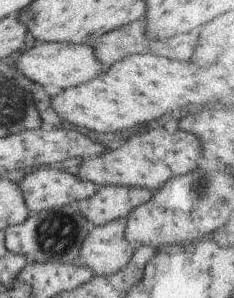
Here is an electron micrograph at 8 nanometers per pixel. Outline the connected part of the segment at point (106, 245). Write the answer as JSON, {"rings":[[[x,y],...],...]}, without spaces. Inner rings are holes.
{"rings":[[[119,218],[102,226],[91,228],[83,240],[77,262],[91,268],[95,276],[112,276],[129,263],[134,254],[134,248],[126,240],[127,218]]]}

